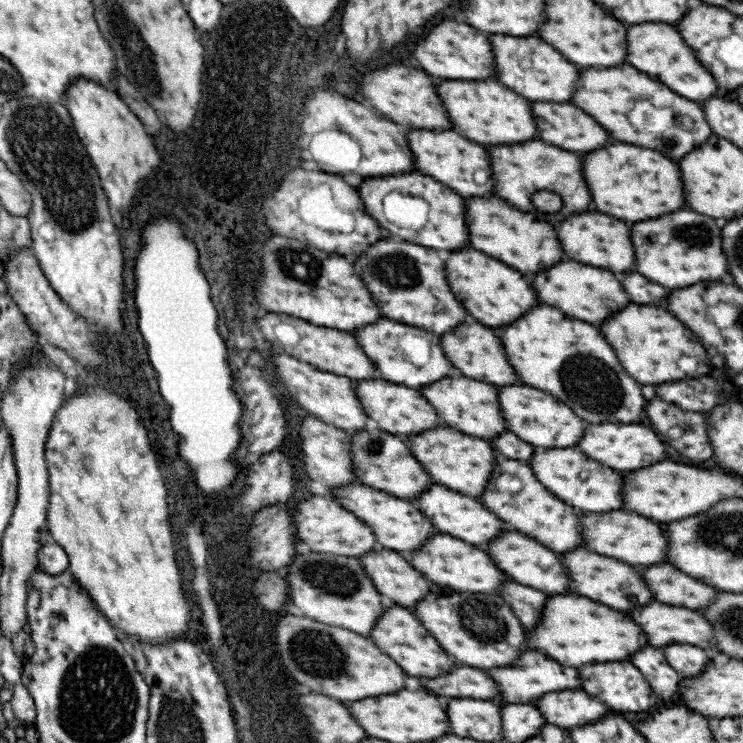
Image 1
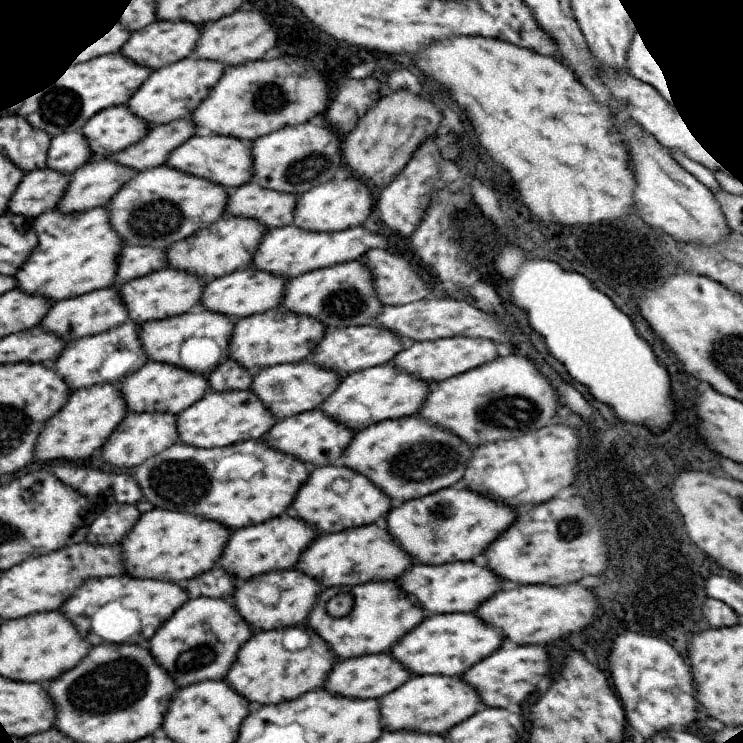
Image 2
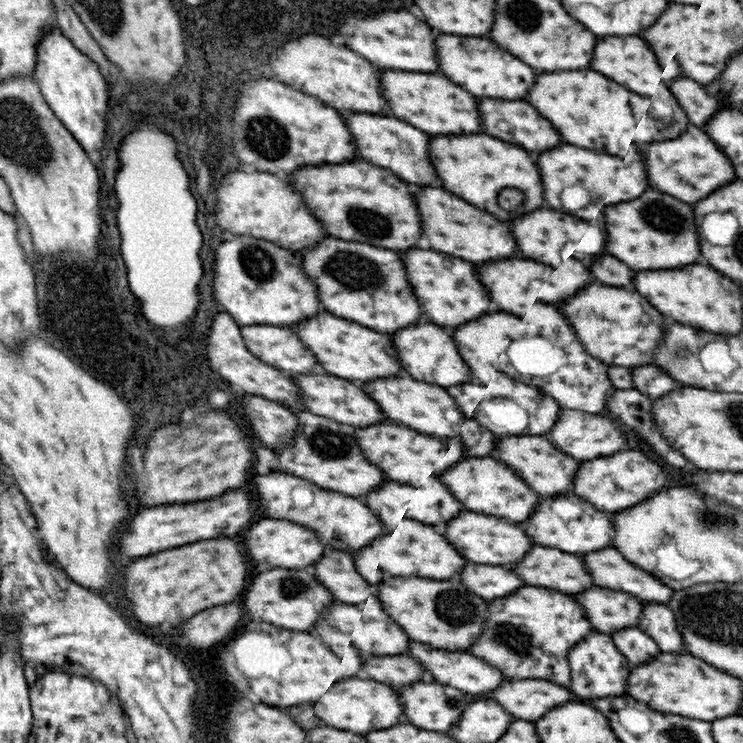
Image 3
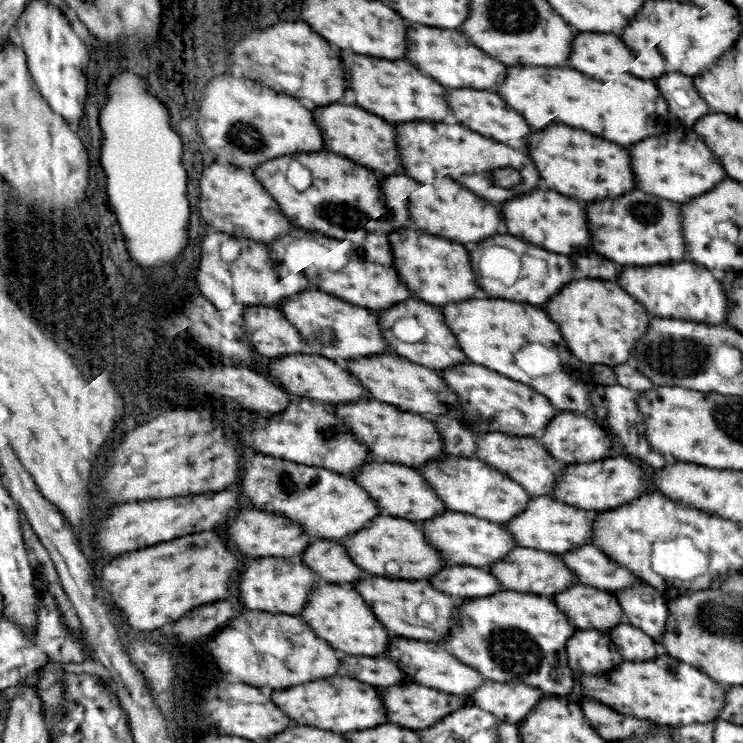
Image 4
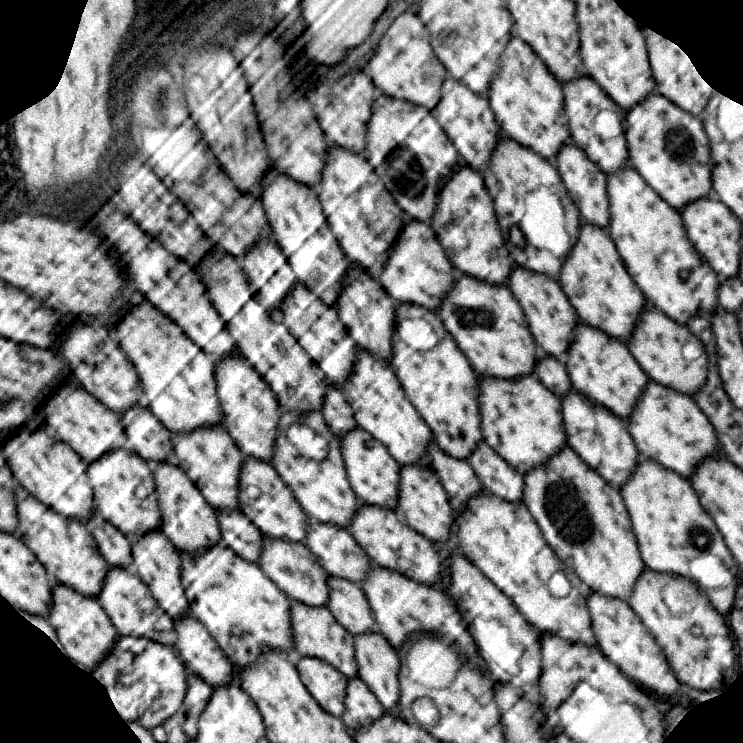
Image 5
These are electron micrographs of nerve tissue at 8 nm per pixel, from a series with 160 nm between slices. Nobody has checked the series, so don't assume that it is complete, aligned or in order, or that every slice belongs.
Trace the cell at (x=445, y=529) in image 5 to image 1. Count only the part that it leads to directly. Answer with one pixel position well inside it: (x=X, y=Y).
(x=623, y=447)

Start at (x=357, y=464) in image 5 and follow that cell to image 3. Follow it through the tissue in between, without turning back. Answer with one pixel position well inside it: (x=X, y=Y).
(x=545, y=471)

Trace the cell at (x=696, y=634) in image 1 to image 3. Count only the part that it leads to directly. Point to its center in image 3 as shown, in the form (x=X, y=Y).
(x=609, y=611)

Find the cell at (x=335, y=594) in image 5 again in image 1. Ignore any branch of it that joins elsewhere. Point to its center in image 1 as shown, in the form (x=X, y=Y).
(x=665, y=585)

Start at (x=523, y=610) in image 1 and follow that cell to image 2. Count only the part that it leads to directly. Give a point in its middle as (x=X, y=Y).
(x=135, y=260)

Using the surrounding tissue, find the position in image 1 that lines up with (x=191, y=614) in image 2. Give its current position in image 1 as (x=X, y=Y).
(x=656, y=271)

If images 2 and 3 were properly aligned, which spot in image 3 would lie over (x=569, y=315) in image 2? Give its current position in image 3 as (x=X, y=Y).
(x=172, y=316)

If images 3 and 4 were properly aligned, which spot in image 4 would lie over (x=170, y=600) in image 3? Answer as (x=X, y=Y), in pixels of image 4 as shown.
(x=184, y=586)

